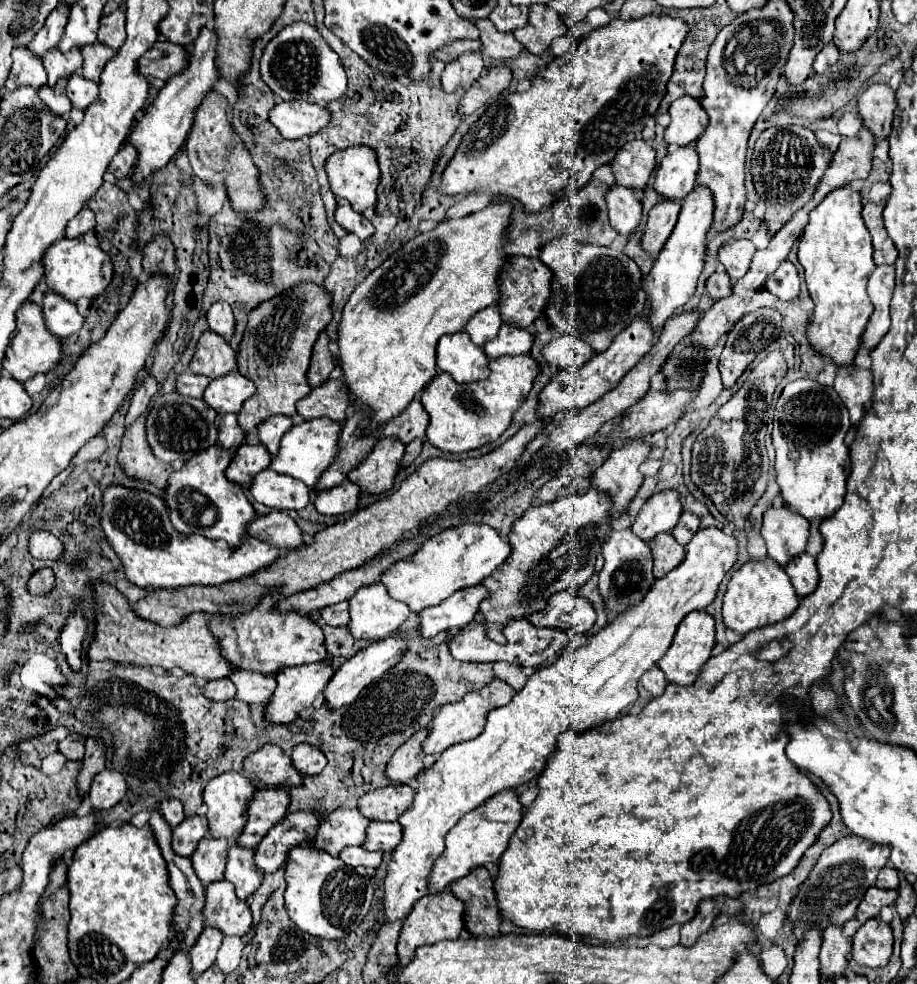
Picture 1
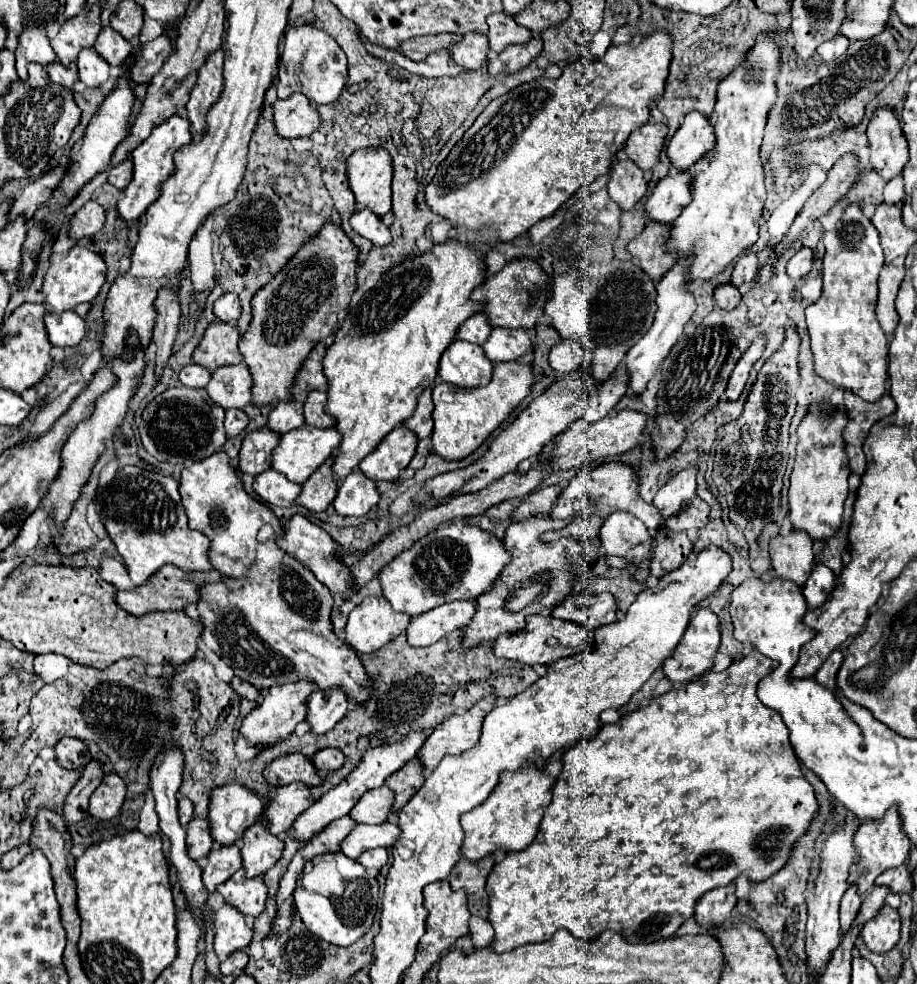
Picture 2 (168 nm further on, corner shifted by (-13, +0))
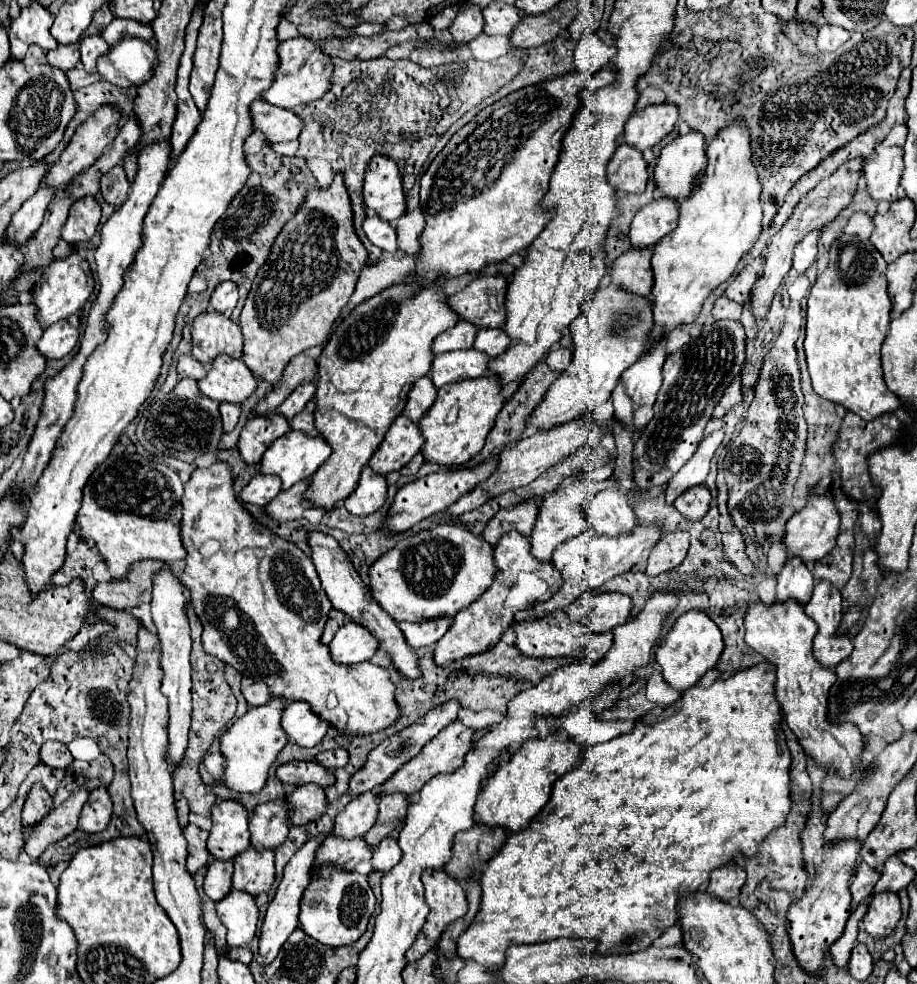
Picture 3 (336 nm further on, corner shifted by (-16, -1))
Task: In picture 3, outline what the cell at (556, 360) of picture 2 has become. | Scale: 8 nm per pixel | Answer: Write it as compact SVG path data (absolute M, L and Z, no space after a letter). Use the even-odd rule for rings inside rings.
M556 347L546 357L546 365L556 373L562 373L570 365L570 361L572 361L572 351L568 347Z

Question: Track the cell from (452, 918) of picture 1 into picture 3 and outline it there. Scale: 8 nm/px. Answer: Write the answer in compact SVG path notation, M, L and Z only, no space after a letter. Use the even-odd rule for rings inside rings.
M428 869L422 875L422 883L426 887L426 903L430 905L430 913L422 929L426 939L418 939L412 945L412 949L406 953L408 963L424 957L424 953L434 949L444 929L452 921L458 921L460 917L464 917L464 913L468 911L464 887L442 869Z

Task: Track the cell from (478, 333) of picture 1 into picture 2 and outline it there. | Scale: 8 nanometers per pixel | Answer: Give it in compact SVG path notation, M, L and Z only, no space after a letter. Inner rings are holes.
M477 312L477 314L469 316L469 318L457 328L455 338L481 346L481 344L487 340L489 332L491 332L491 326L485 322L485 316L481 316L481 314Z

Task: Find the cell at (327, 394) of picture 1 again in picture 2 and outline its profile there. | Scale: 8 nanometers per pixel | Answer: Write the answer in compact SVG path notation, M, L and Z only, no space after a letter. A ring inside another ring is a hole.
M313 390L313 392L307 394L307 400L305 400L305 424L315 426L315 428L335 426L335 420L331 420L331 416L327 416L323 412L325 400L327 400L327 392Z

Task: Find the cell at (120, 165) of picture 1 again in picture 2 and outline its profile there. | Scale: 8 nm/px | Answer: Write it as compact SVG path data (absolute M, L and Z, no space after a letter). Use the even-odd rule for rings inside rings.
M127 158L127 160L123 160L121 164L117 164L115 168L111 168L111 170L109 170L109 176L107 176L107 182L109 182L111 186L119 188L119 190L125 190L127 184L129 184L129 180L131 180L131 174L133 174L133 166L131 166L131 164L133 164L133 162Z

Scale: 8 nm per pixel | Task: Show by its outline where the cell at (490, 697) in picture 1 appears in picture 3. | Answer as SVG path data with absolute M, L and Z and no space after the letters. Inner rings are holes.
M456 719L454 723L450 723L448 727L444 727L428 745L424 745L424 749L412 759L408 761L400 771L396 771L382 787L380 787L380 793L406 793L406 795L412 795L416 791L422 789L424 783L428 783L436 773L450 773L454 769L458 769L460 765L464 765L464 757L472 745L472 737L474 737L476 729L472 727L466 727L460 719Z

